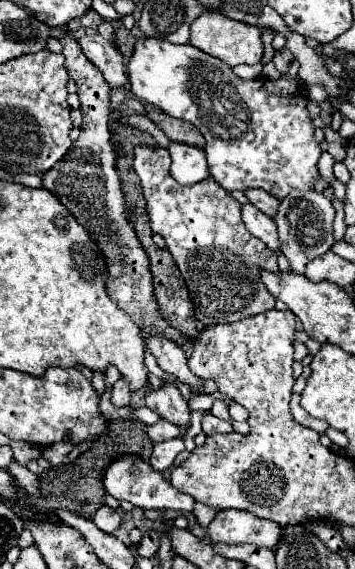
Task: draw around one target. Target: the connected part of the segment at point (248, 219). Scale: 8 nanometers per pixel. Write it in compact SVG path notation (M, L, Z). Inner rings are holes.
M242 205L242 219L246 229L258 237L270 251L280 253L280 243L278 243L278 231L276 231L276 223L266 217L262 211L258 211L254 205Z

